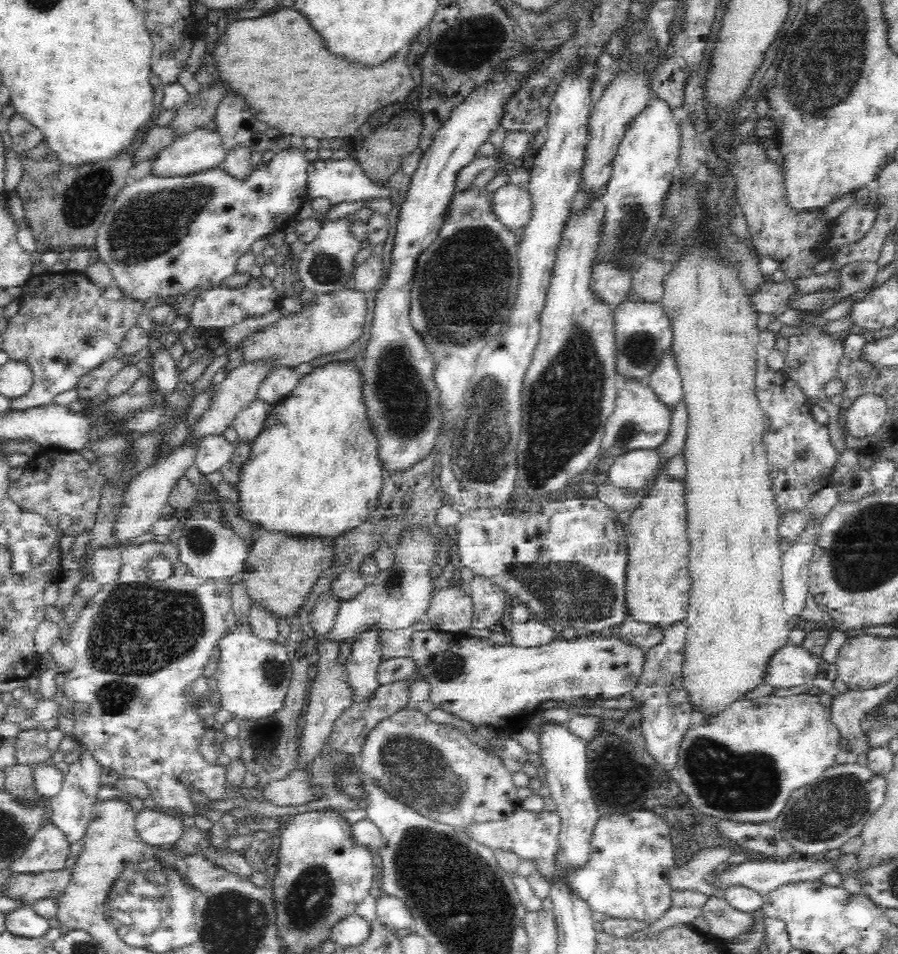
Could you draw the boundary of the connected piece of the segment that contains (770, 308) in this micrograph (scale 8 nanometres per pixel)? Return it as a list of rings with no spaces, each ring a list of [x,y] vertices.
[[[766,279],[753,293],[748,292],[751,307],[758,313],[777,318],[788,309],[790,297],[796,294],[796,285],[790,280],[776,282]]]

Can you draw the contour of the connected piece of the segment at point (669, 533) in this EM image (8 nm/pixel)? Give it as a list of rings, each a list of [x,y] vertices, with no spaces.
[[[659,472],[647,485],[647,492],[639,505],[631,512],[627,524],[626,607],[628,616],[646,624],[658,624],[662,628],[683,621],[688,614],[691,590],[689,577],[689,541],[687,538],[685,479],[676,479]]]

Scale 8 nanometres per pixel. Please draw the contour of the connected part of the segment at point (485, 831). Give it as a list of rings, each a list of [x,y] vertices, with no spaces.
[[[519,806],[514,811],[514,814],[505,821],[476,821],[465,826],[465,831],[474,837],[480,844],[485,844],[493,851],[496,849],[509,850],[516,853],[521,860],[526,858],[534,858],[539,862],[538,870],[543,873],[543,876],[548,882],[552,877],[558,876],[554,869],[553,854],[557,849],[557,836],[559,831],[559,814],[542,810],[538,812],[528,812]]]

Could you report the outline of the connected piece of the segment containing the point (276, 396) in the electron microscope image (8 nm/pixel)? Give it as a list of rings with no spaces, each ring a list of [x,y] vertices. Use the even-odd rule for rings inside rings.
[[[278,366],[270,370],[260,384],[257,399],[270,406],[282,403],[296,389],[300,380],[294,368]]]

